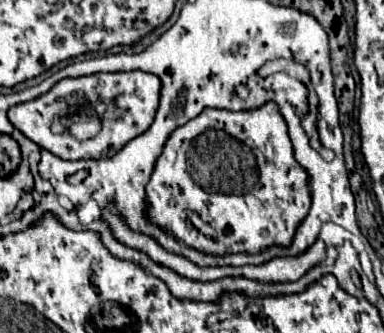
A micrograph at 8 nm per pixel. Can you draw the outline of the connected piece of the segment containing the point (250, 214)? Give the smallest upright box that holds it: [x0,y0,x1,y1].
[146,101,312,255]

